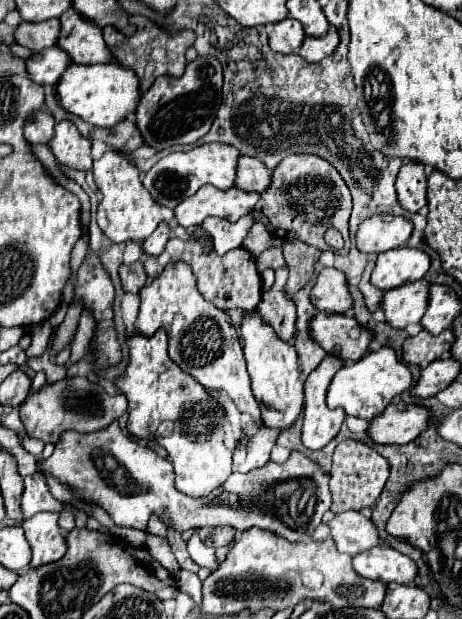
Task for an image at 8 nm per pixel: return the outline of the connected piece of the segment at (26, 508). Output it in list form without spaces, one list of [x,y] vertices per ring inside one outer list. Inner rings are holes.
[[[36,471],[30,477],[24,477],[24,493],[22,493],[22,517],[30,519],[40,511],[62,511],[62,503],[50,495],[46,477]]]

